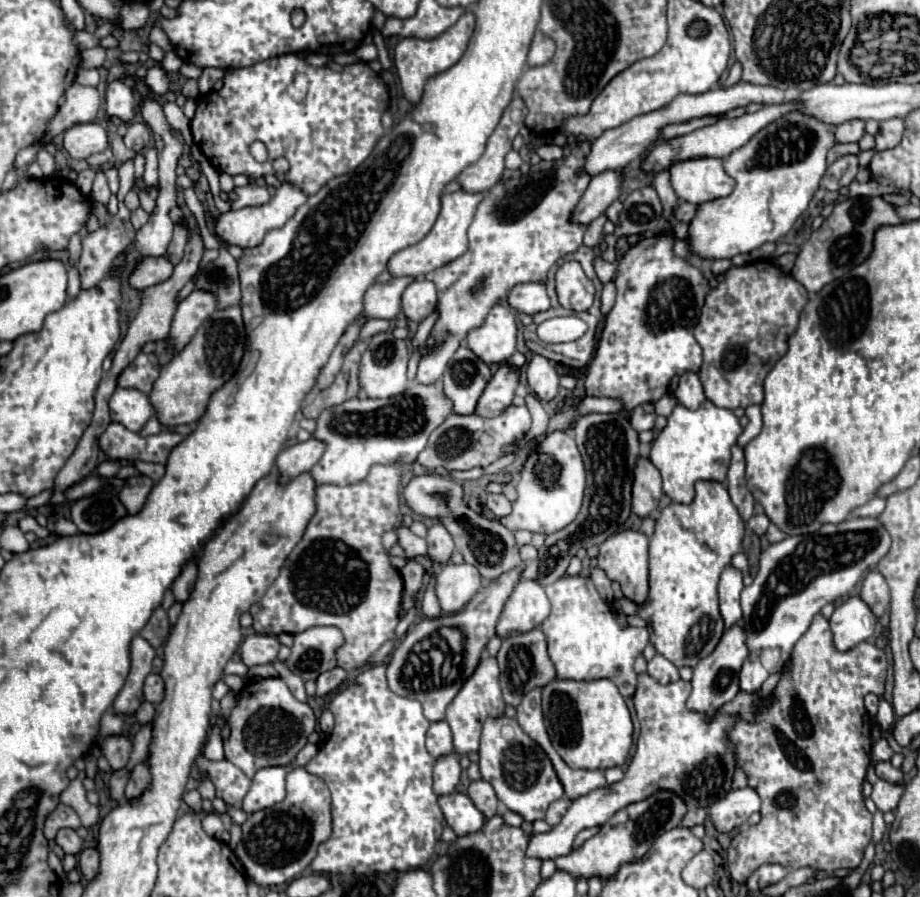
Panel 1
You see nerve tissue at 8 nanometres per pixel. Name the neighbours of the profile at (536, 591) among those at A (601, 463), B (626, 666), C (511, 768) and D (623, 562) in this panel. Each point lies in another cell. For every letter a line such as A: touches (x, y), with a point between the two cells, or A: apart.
A: touches (534, 579)
B: touches (550, 605)
C: apart
D: apart

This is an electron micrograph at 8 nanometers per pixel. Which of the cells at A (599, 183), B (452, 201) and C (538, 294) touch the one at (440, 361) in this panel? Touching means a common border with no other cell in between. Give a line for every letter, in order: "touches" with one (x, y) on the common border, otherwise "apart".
A: touches (577, 204)
B: touches (467, 239)
C: touches (522, 283)

